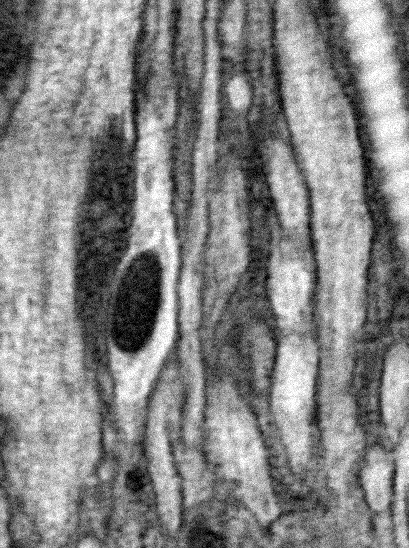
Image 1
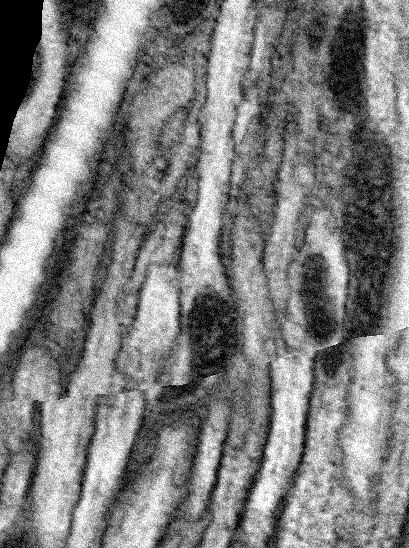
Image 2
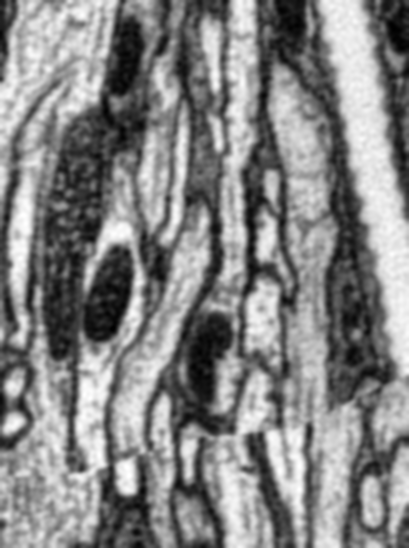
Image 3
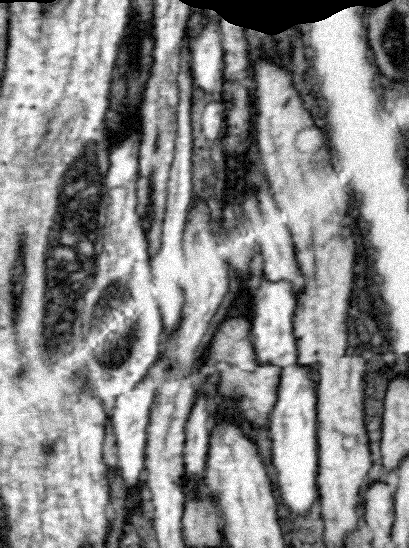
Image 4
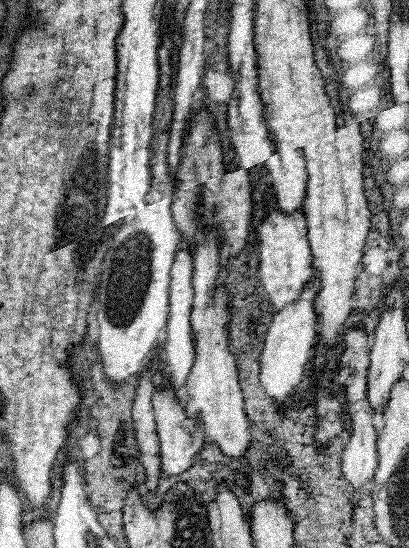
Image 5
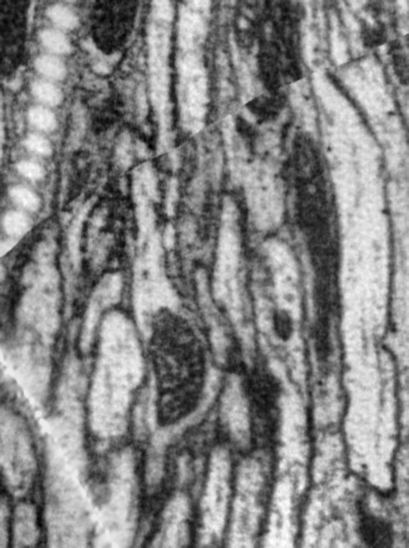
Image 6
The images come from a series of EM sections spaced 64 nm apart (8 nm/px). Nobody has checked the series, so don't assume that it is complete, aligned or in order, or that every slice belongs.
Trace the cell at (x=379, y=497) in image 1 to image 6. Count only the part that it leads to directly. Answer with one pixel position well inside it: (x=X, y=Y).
(x=25, y=532)

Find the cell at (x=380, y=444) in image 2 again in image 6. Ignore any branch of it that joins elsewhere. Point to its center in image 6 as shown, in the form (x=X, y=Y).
(x=353, y=156)

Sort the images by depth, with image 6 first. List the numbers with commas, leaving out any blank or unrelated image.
6, 2, 3, 4, 1, 5

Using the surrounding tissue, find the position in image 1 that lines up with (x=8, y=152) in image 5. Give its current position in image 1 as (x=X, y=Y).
(x=31, y=170)

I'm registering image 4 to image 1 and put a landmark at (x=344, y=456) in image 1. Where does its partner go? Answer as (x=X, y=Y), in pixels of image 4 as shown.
(x=344, y=475)

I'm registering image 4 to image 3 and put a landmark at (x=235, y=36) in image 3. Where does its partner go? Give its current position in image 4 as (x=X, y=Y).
(x=230, y=69)

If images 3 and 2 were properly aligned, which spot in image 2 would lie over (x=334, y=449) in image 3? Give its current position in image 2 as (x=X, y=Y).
(x=67, y=423)

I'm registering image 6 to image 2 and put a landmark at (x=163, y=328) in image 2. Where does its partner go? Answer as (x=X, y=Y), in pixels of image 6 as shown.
(x=128, y=359)

